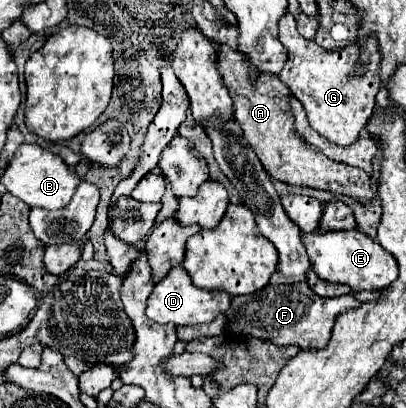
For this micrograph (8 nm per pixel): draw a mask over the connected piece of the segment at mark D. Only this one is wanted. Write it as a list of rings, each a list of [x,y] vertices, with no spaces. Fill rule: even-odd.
[[[183,266],[173,268],[161,282],[155,284],[149,300],[147,300],[147,318],[151,318],[153,322],[159,324],[175,324],[175,326],[185,326],[185,324],[205,324],[215,320],[221,312],[225,312],[229,308],[231,296],[225,292],[207,292],[207,290],[199,290],[191,284],[189,274],[185,272]]]

